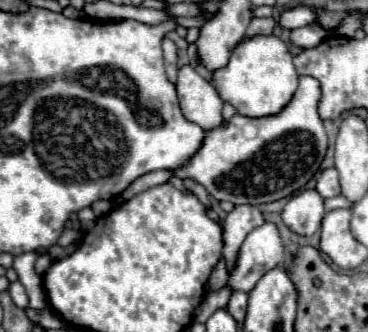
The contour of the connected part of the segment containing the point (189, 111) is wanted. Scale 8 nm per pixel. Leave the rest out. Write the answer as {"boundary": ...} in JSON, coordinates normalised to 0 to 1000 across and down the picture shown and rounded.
{"boundary":[[[524,199],[486,205],[481,289],[497,349],[514,367],[546,380],[557,398],[590,386],[606,367],[601,355],[606,307],[595,283]]]}

